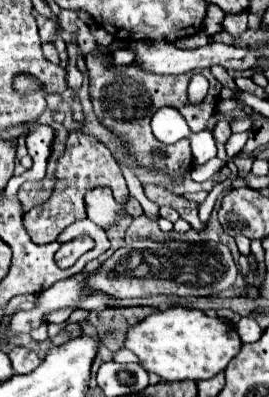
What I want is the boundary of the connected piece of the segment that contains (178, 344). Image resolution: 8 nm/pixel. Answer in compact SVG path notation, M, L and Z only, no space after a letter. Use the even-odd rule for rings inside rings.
M170 307L158 311L128 331L126 347L134 351L140 365L148 373L160 375L164 381L202 381L222 373L230 359L240 351L240 337L232 325L216 317L204 315L200 309Z

